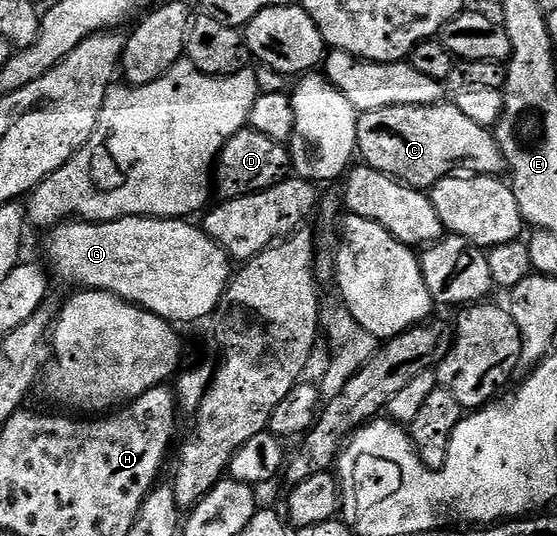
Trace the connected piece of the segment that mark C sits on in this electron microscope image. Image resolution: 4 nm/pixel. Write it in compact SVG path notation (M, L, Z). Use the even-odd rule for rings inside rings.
M444 100L435 106L394 106L380 110L364 110L357 124L357 154L368 166L391 178L398 178L417 190L430 191L443 178L452 176L499 176L507 170L507 161L494 133L488 127L469 120L458 104Z

